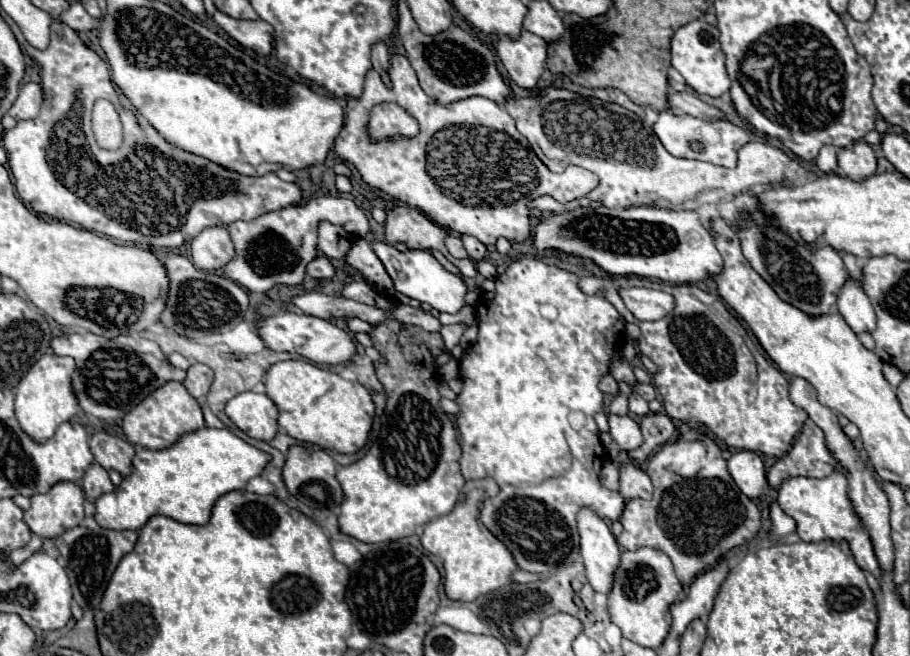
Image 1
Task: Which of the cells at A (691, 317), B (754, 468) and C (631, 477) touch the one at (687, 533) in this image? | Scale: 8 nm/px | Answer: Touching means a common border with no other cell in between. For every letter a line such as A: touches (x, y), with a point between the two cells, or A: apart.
A: touches (715, 439)
B: touches (737, 485)
C: touches (652, 488)

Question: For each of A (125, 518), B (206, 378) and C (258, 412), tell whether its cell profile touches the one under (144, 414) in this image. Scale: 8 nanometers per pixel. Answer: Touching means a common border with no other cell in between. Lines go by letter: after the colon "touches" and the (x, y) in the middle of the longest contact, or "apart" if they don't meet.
A: touches (173, 444)
B: touches (190, 393)
C: apart

